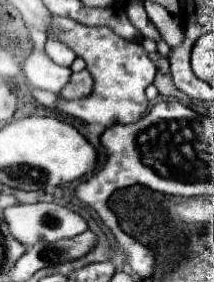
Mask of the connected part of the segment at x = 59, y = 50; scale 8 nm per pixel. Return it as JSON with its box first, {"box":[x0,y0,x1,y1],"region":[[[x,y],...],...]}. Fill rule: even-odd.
{"box":[45,39,75,67],"region":[[[51,39],[45,45],[45,53],[47,53],[49,59],[53,59],[55,63],[61,63],[65,67],[69,67],[73,63],[73,59],[75,59],[73,57],[73,51],[67,45],[63,45],[59,41],[51,41]]]}

